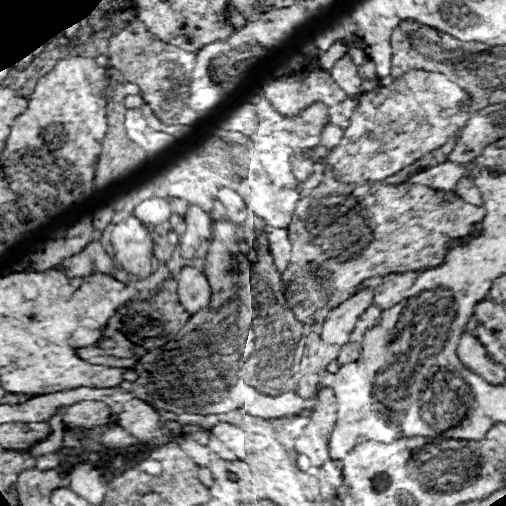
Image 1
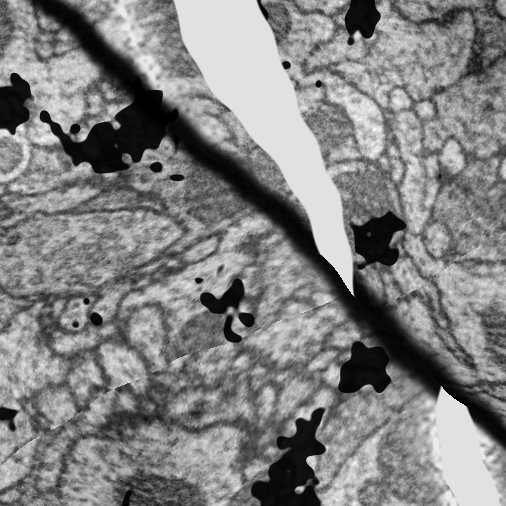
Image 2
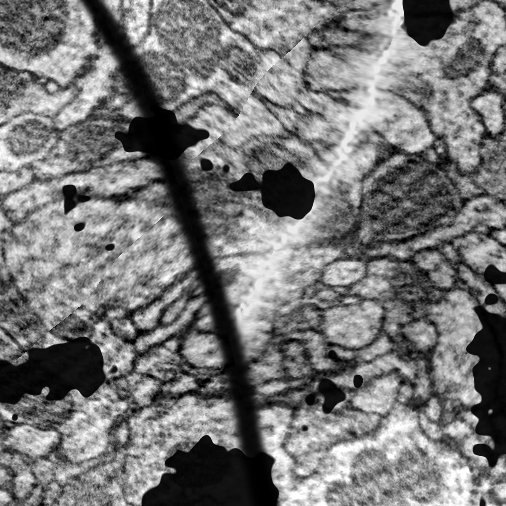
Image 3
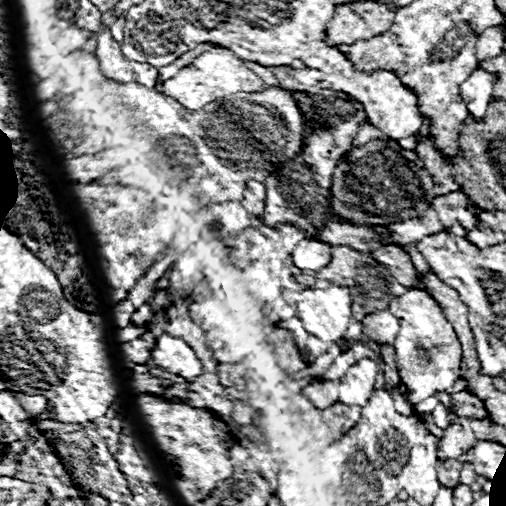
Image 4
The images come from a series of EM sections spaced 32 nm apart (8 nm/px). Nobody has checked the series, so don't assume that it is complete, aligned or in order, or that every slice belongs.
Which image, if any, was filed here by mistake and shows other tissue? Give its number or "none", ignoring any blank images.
none

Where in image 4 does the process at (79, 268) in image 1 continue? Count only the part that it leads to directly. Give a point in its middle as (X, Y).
(371, 283)

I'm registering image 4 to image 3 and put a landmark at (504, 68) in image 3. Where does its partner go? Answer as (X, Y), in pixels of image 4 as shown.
(491, 51)

